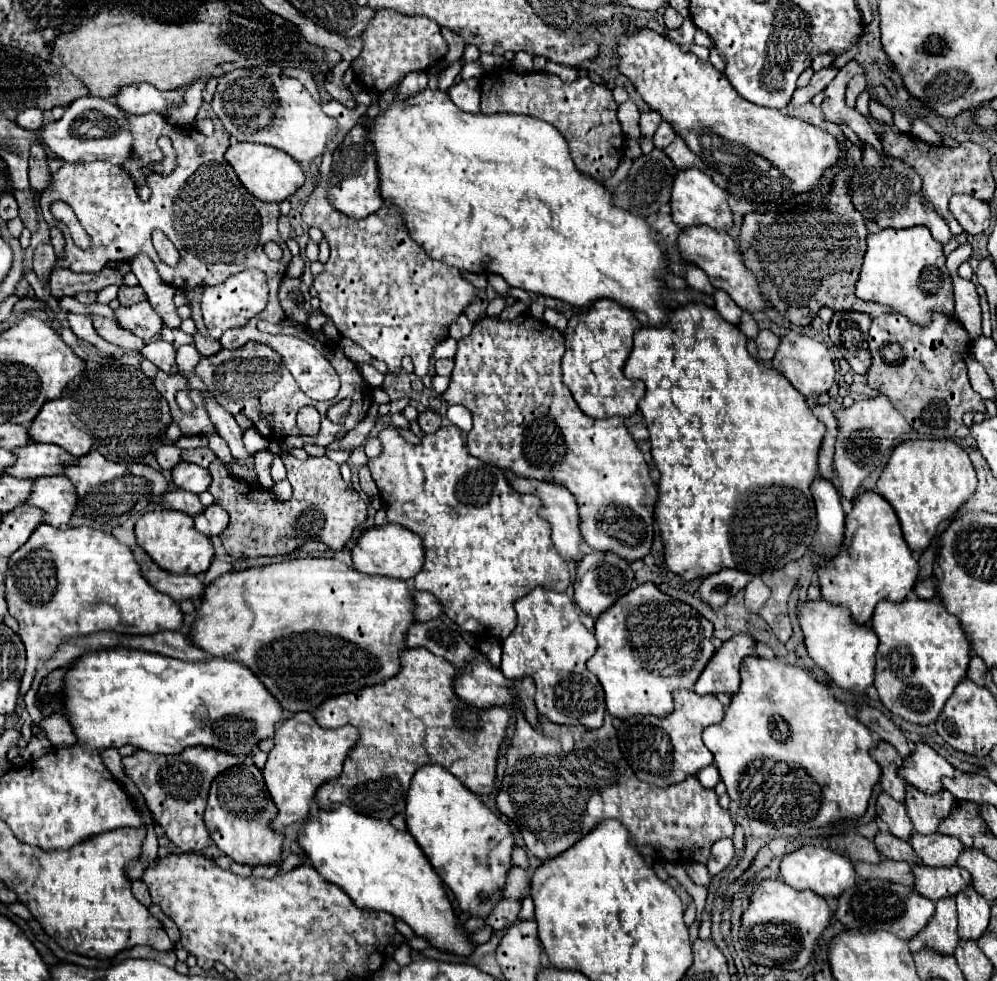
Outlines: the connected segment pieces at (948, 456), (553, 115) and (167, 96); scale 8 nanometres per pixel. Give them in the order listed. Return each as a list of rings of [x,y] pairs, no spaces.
[[[907,440],[895,446],[885,464],[877,492],[893,506],[911,550],[929,546],[937,526],[951,518],[977,488],[977,476],[967,452],[953,440]]]
[[[501,68],[481,80],[483,114],[527,114],[553,124],[567,140],[575,168],[593,178],[611,178],[621,162],[625,136],[617,120],[617,106],[611,90],[589,78],[563,82],[553,74],[517,74]]]
[[[129,84],[119,88],[113,100],[125,114],[149,114],[149,112],[161,114],[165,112],[165,108],[179,104],[181,96],[183,90],[159,92],[151,84]]]

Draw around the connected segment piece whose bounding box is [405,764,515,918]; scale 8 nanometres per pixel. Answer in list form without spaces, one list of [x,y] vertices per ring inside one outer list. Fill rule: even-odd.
[[[427,764],[415,772],[407,794],[405,822],[439,878],[453,890],[459,908],[471,916],[485,918],[499,902],[497,892],[505,886],[505,876],[513,866],[511,848],[515,840],[507,822],[437,764]],[[481,892],[493,898],[483,902]]]

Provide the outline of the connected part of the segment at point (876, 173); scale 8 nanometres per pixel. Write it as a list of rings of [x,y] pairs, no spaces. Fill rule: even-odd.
[[[869,144],[863,148],[861,162],[855,164],[855,172],[849,182],[849,194],[855,210],[863,214],[865,220],[875,222],[879,228],[899,230],[899,228],[911,228],[911,226],[927,226],[935,236],[935,240],[939,240],[941,244],[947,244],[951,238],[957,238],[961,244],[967,240],[965,234],[953,236],[947,222],[925,200],[921,192],[921,178],[909,164],[885,154],[877,154]]]

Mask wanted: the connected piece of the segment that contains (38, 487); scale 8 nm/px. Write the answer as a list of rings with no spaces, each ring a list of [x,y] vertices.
[[[45,476],[35,480],[33,490],[27,498],[27,504],[37,506],[43,510],[43,522],[51,524],[55,528],[61,528],[69,522],[77,496],[75,488],[65,476]]]

